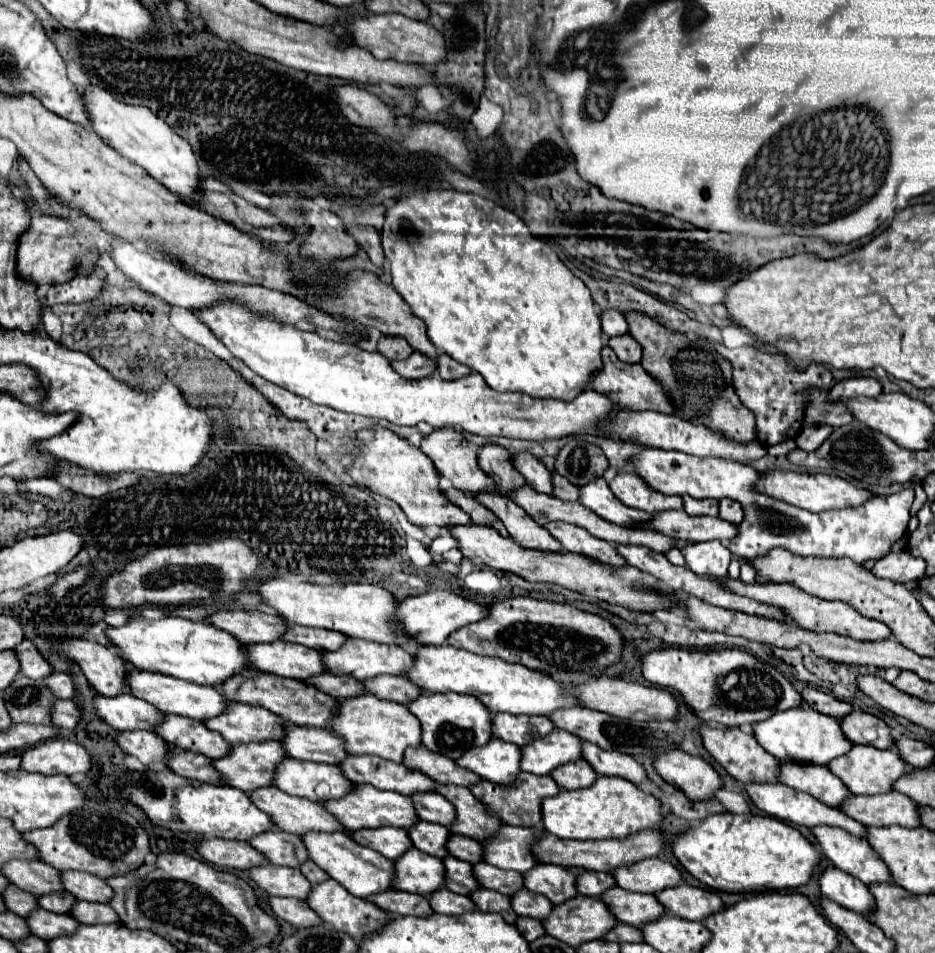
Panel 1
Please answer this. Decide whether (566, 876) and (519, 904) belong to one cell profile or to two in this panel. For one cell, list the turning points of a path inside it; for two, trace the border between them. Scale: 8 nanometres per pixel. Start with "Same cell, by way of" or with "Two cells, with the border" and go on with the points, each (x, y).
Two cells, with the border (524, 888), (528, 889), (528, 891), (532, 891), (532, 893), (539, 893), (540, 895), (545, 895), (549, 899), (549, 902), (552, 902), (554, 905)

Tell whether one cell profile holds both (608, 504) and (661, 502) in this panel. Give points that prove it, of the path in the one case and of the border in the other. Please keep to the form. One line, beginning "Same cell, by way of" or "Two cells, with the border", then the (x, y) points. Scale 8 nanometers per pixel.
Two cells, with the border (609, 483), (612, 493), (624, 505), (632, 507), (632, 509), (641, 509), (642, 511), (655, 514)

